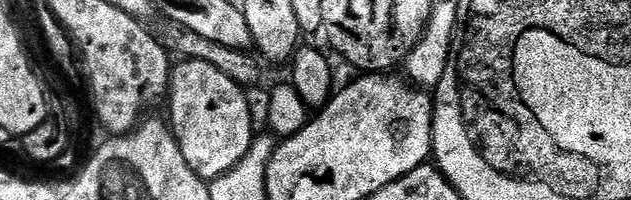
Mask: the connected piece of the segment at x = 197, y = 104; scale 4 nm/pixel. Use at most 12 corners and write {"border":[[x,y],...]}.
{"border":[[182,59],[168,119],[187,166],[212,182],[253,145],[246,89]]}

